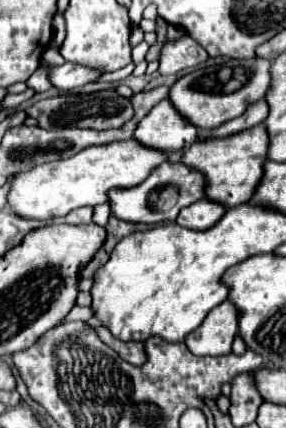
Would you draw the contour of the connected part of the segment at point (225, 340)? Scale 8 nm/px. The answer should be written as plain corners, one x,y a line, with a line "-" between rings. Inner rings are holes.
230,301
212,309
204,321
190,337
186,337
186,347
194,355
226,355
230,353
232,341
238,331
238,315

